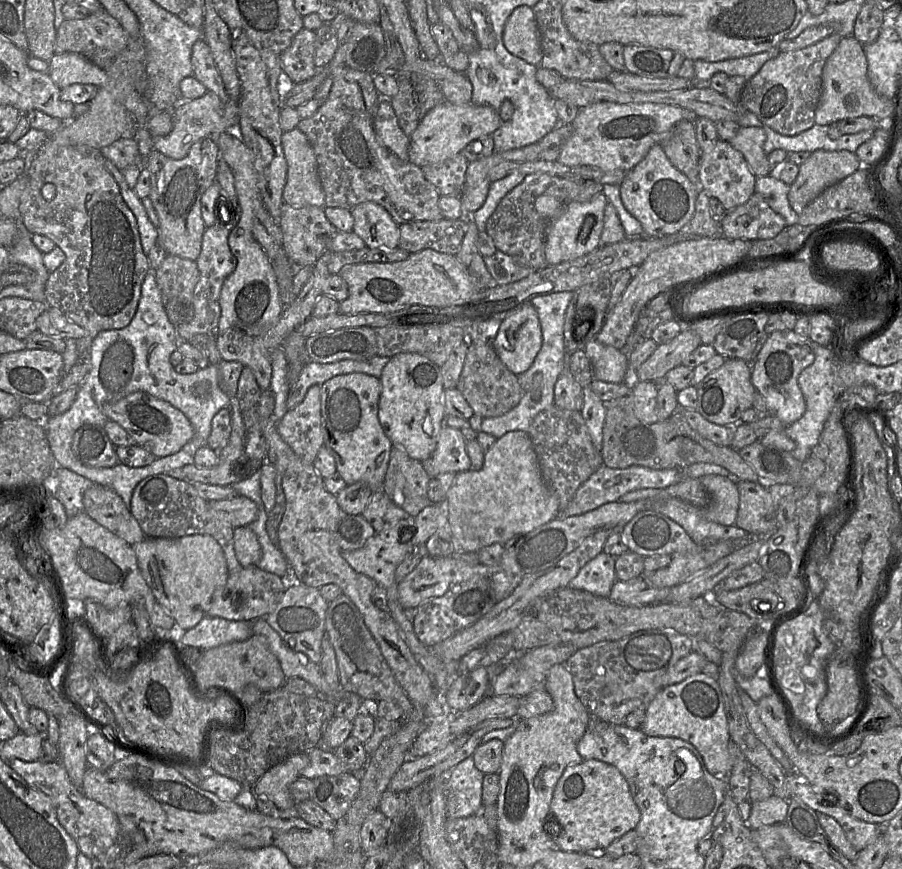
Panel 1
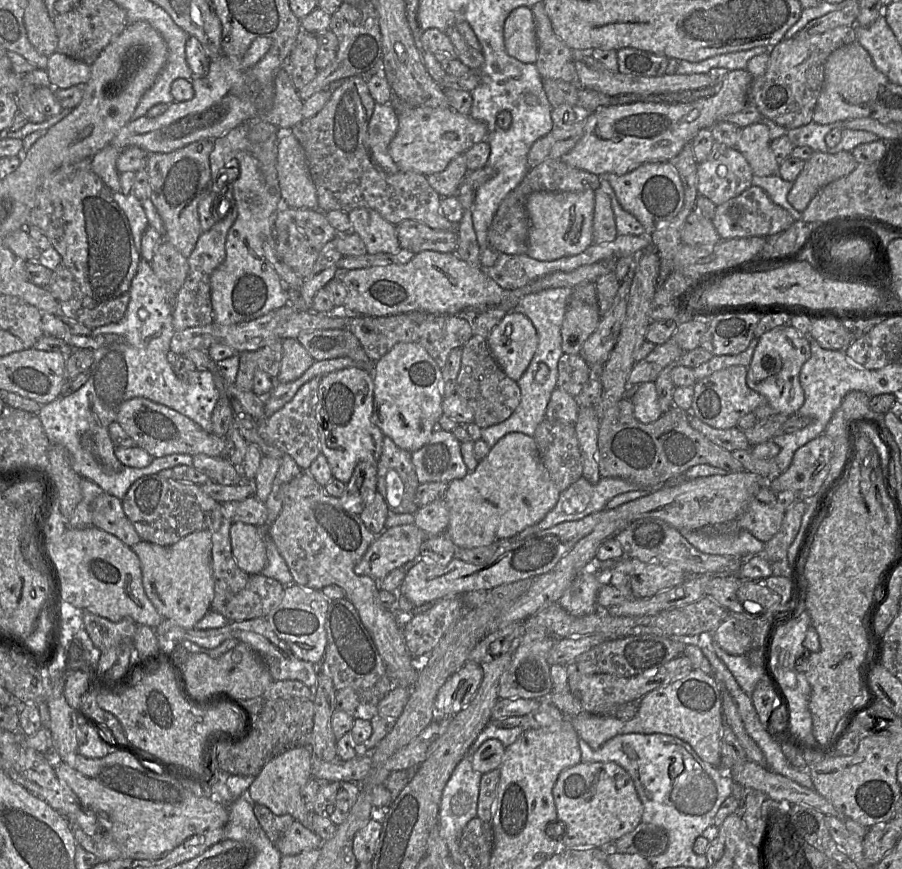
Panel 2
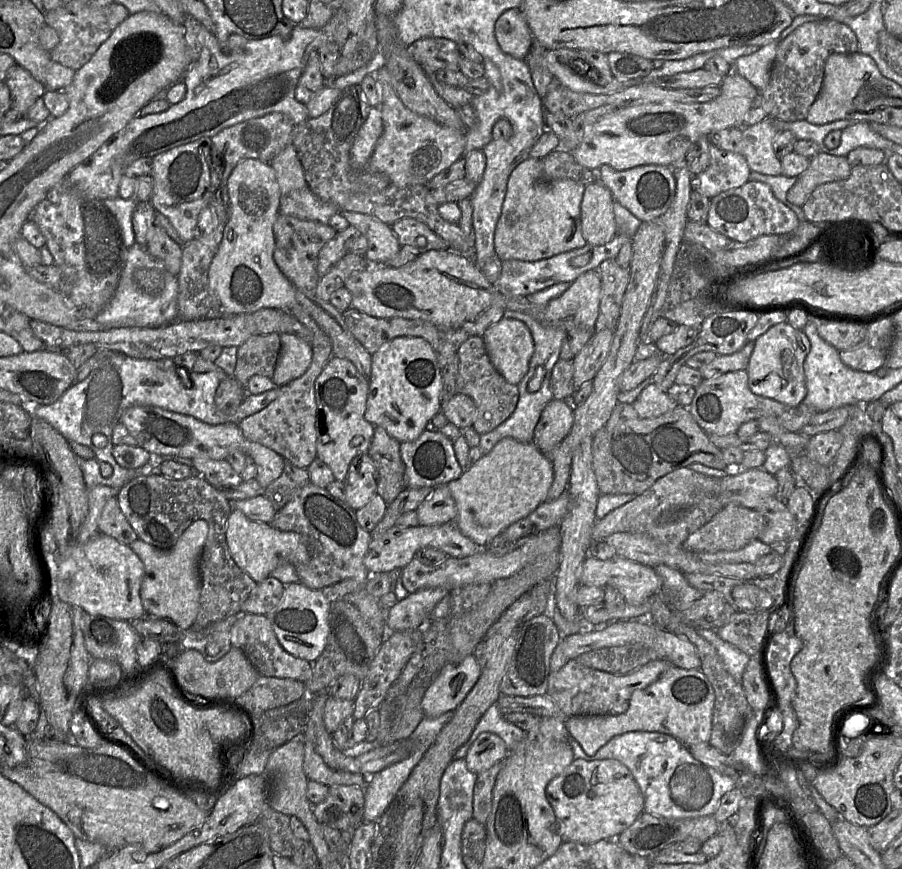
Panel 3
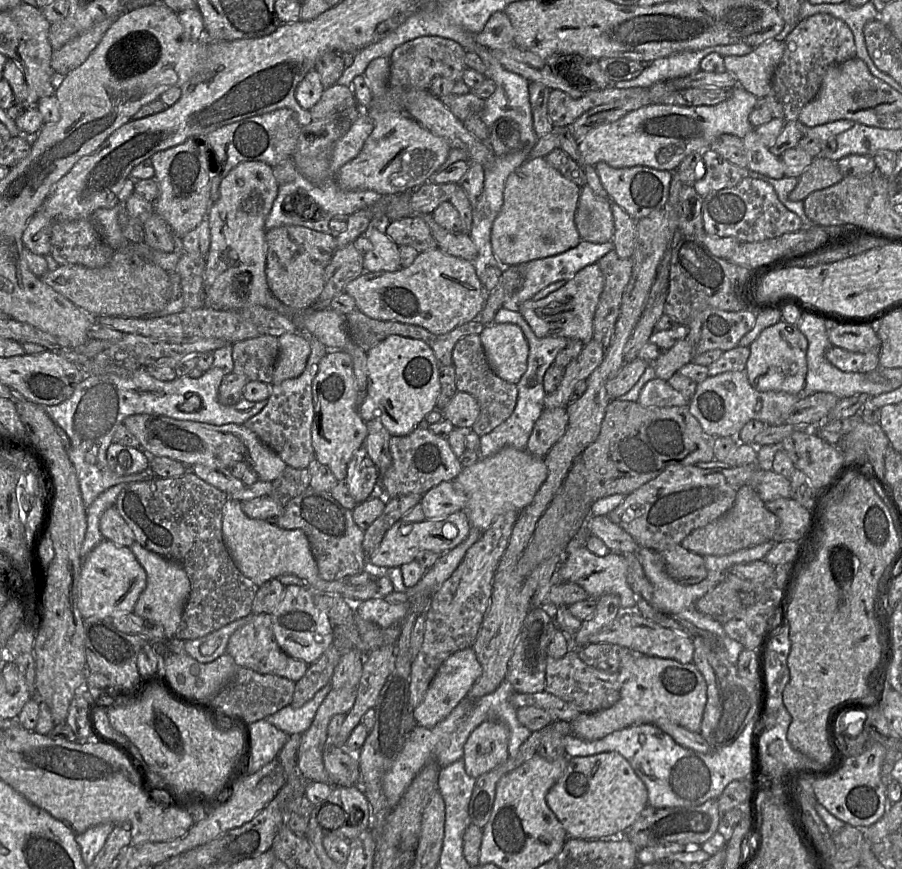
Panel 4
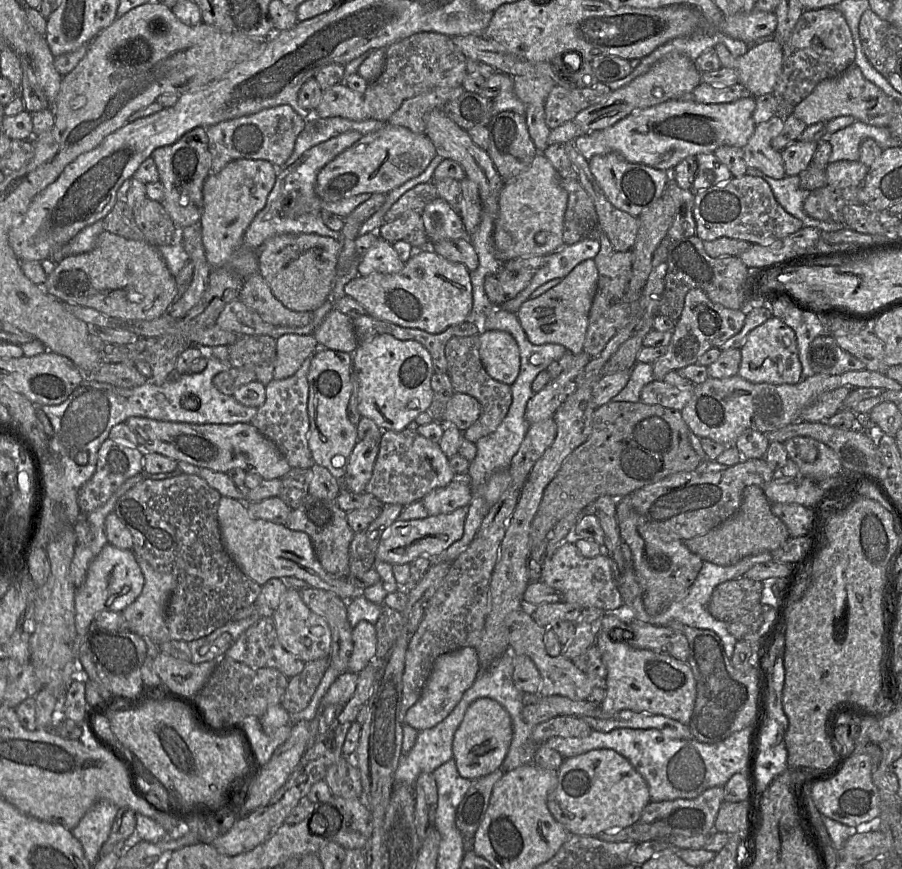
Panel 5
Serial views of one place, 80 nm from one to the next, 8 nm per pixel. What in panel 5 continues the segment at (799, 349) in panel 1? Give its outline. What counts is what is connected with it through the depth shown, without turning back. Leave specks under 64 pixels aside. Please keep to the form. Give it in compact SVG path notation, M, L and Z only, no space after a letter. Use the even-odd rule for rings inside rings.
M772 316L749 332L741 350L738 375L752 383L797 384L802 380L803 367L794 330L780 318Z

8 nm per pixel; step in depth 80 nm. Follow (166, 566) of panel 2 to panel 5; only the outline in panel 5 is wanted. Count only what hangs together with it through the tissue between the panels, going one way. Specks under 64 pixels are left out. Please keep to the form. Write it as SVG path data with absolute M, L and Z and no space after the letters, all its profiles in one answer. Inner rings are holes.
M140 556L137 557L144 575L144 587L137 599L122 614L128 623L128 631L141 637L149 637L155 644L169 640L166 626L166 608L175 586L174 579L161 573Z

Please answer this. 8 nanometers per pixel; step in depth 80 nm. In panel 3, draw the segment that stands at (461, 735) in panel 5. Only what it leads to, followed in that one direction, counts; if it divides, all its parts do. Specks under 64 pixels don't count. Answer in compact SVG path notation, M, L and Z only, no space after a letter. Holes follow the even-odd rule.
M481 733L469 748L465 761L470 772L481 774L503 761L509 750L498 735Z

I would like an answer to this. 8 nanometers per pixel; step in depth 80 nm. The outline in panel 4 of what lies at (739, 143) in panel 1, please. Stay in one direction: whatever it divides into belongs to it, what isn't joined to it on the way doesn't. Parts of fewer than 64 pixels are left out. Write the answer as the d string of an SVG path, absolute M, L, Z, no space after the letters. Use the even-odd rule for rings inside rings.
M772 118L769 122L752 128L742 139L750 171L772 179L785 177L780 157L773 155L769 150L784 124L785 122L779 118Z

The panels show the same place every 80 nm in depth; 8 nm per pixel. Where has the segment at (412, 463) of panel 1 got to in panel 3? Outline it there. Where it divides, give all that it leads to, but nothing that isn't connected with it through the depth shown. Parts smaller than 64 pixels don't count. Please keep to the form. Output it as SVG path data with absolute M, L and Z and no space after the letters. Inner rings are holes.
M374 427L373 438L368 450L378 471L377 494L387 504L406 489L405 465L400 455L400 442L393 439L382 427Z

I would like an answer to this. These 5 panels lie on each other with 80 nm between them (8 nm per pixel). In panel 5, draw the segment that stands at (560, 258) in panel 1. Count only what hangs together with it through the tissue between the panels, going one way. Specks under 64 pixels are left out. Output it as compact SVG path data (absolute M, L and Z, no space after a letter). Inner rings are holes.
M537 153L525 171L504 183L493 230L495 257L500 262L546 256L564 247L563 225L568 195L560 186L560 179L544 154Z

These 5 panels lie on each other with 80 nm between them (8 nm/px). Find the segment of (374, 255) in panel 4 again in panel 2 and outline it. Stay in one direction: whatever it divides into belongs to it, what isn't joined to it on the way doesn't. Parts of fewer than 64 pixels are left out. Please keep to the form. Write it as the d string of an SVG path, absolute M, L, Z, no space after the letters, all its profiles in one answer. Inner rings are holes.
M357 208L348 213L352 230L366 245L368 254L396 254L401 247L396 226L385 220L377 211Z

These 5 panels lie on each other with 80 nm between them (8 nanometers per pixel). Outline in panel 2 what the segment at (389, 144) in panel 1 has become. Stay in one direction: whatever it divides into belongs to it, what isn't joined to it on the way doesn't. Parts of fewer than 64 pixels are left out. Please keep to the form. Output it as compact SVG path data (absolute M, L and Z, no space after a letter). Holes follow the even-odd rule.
M390 103L377 104L368 124L368 146L373 162L387 174L399 171L388 153L388 147L398 129L398 115Z

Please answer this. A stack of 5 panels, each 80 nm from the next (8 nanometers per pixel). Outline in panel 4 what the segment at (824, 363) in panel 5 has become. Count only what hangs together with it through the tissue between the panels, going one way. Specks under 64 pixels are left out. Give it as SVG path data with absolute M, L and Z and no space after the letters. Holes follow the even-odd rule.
M832 346L825 353L826 359L843 372L868 373L878 369L879 354L857 353Z

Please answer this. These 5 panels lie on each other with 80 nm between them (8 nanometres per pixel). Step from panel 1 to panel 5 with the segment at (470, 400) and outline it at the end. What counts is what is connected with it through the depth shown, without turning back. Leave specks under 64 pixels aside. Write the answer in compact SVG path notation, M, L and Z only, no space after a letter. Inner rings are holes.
M479 335L455 337L445 346L445 356L448 363L447 374L450 376L454 392L474 397L481 406L481 415L478 420L463 432L463 439L472 443L477 443L480 438L493 433L498 428L512 402L510 386L489 376L480 359L479 349Z

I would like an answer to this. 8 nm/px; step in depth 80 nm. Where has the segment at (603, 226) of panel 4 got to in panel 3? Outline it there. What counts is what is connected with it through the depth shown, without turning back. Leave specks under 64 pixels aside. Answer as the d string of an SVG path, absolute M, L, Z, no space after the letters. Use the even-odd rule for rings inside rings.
M599 182L585 187L581 202L581 231L586 244L600 246L616 234L613 197Z

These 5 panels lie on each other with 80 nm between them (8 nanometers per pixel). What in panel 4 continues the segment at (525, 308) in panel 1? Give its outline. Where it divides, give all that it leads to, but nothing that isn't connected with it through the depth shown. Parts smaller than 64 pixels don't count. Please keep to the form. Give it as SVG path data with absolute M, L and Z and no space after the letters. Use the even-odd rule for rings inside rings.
M490 324L479 335L489 366L504 381L516 385L527 369L529 348L517 325Z

